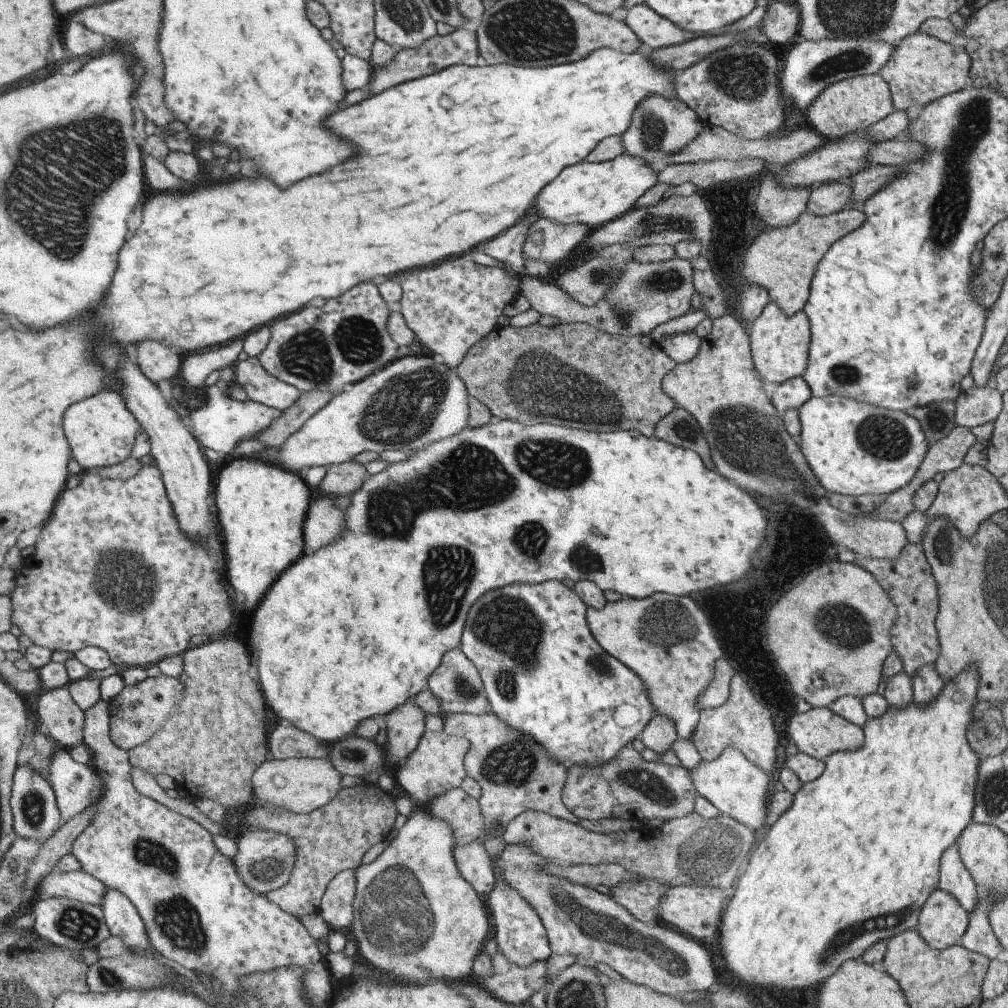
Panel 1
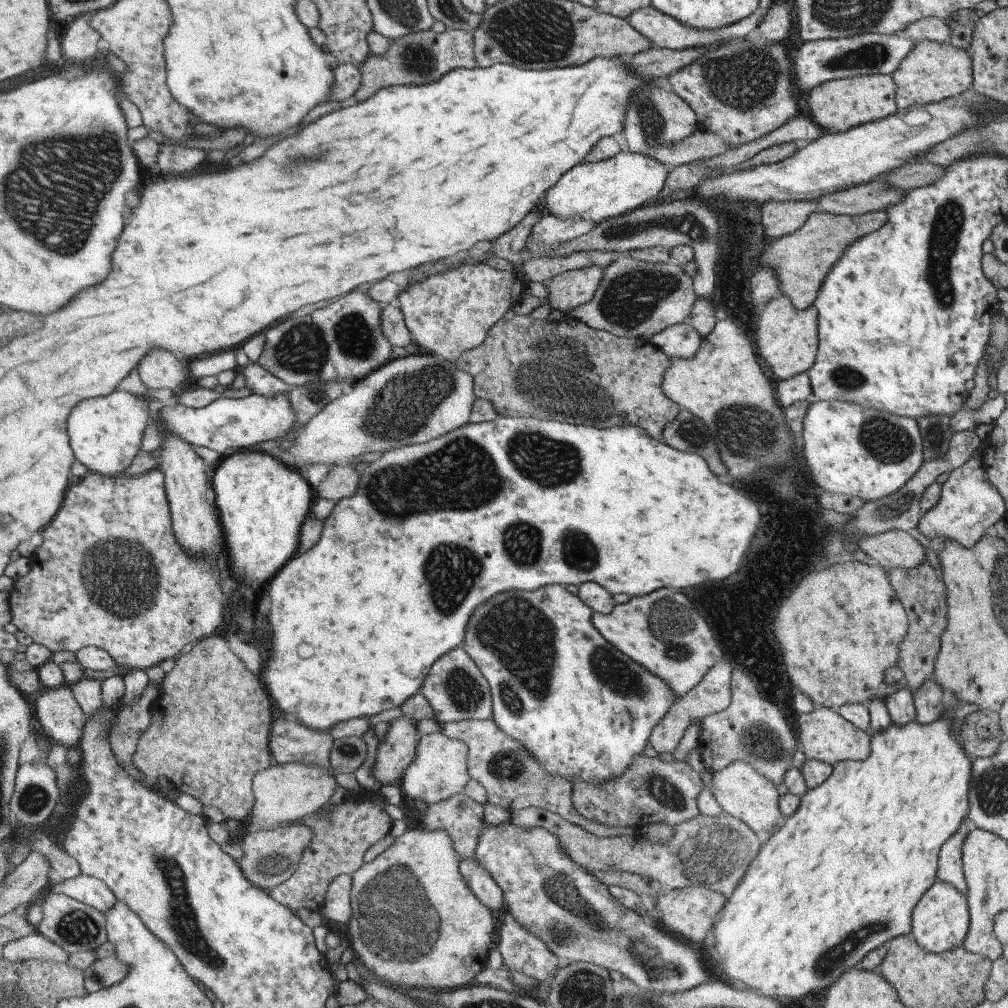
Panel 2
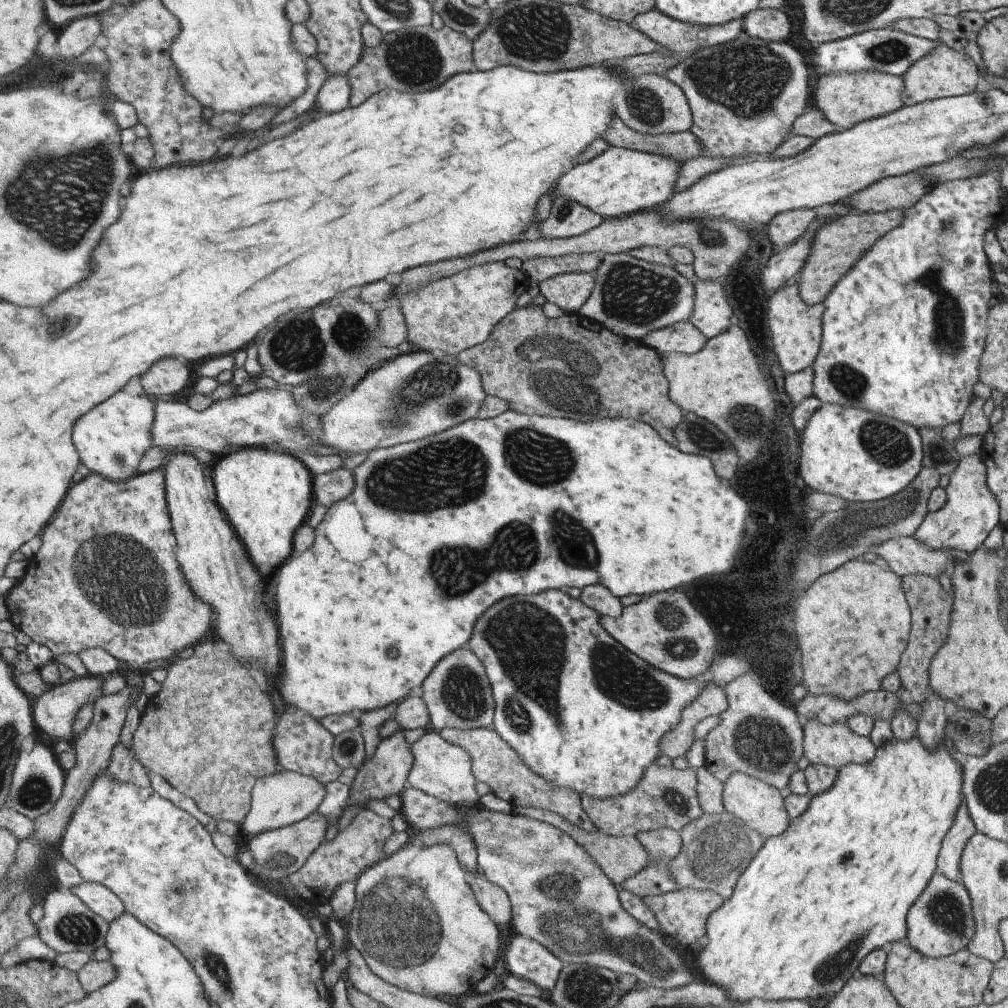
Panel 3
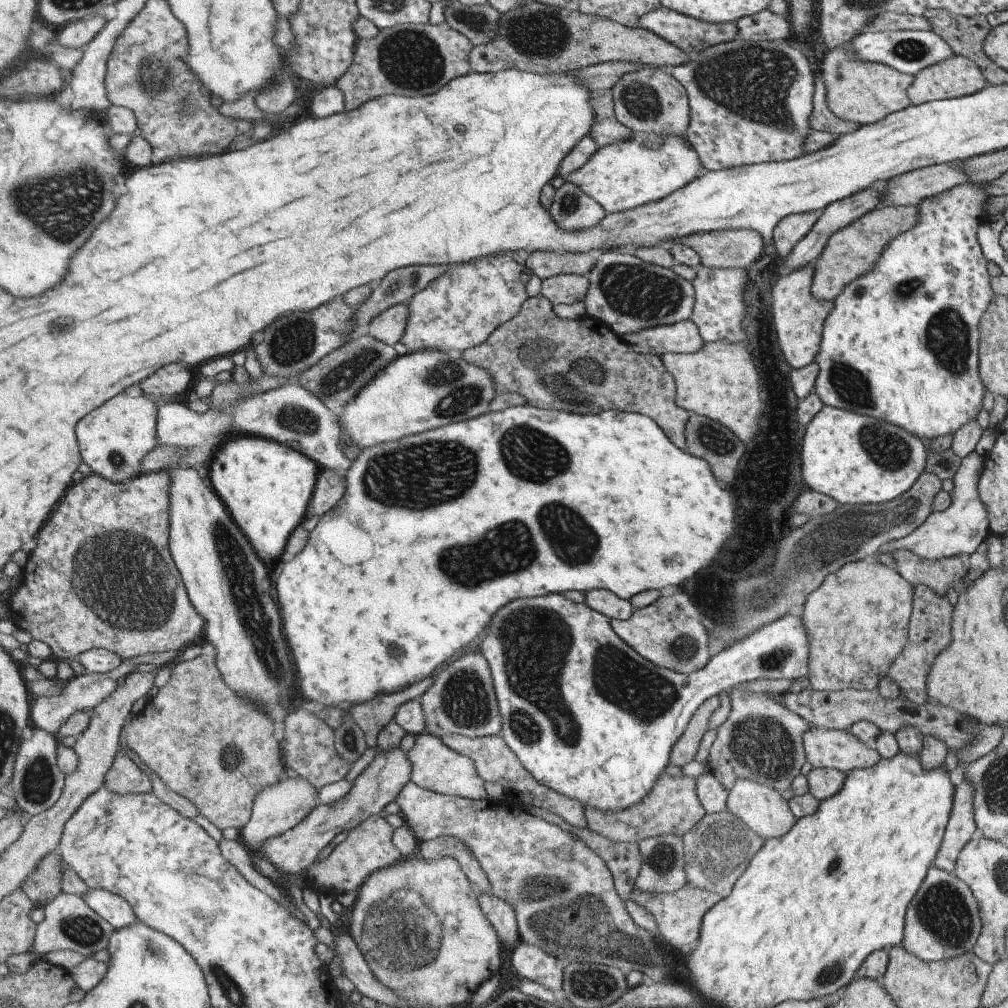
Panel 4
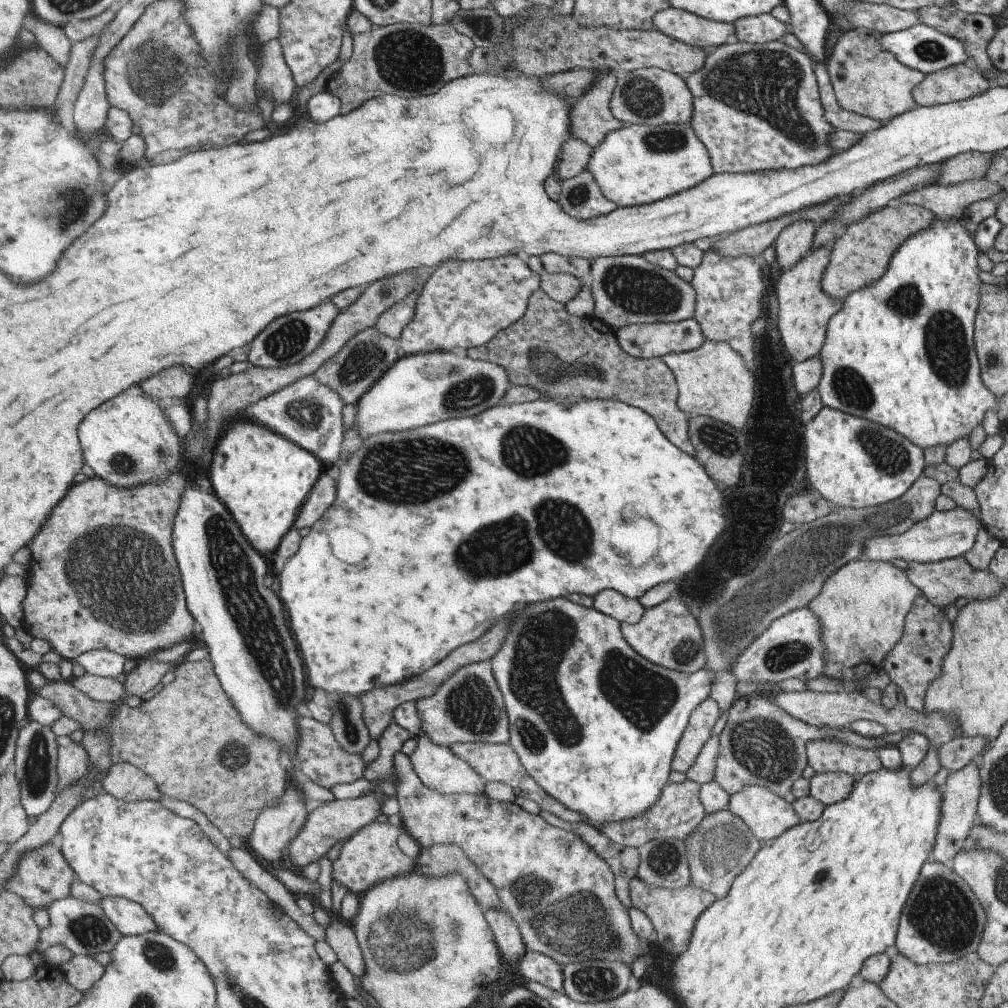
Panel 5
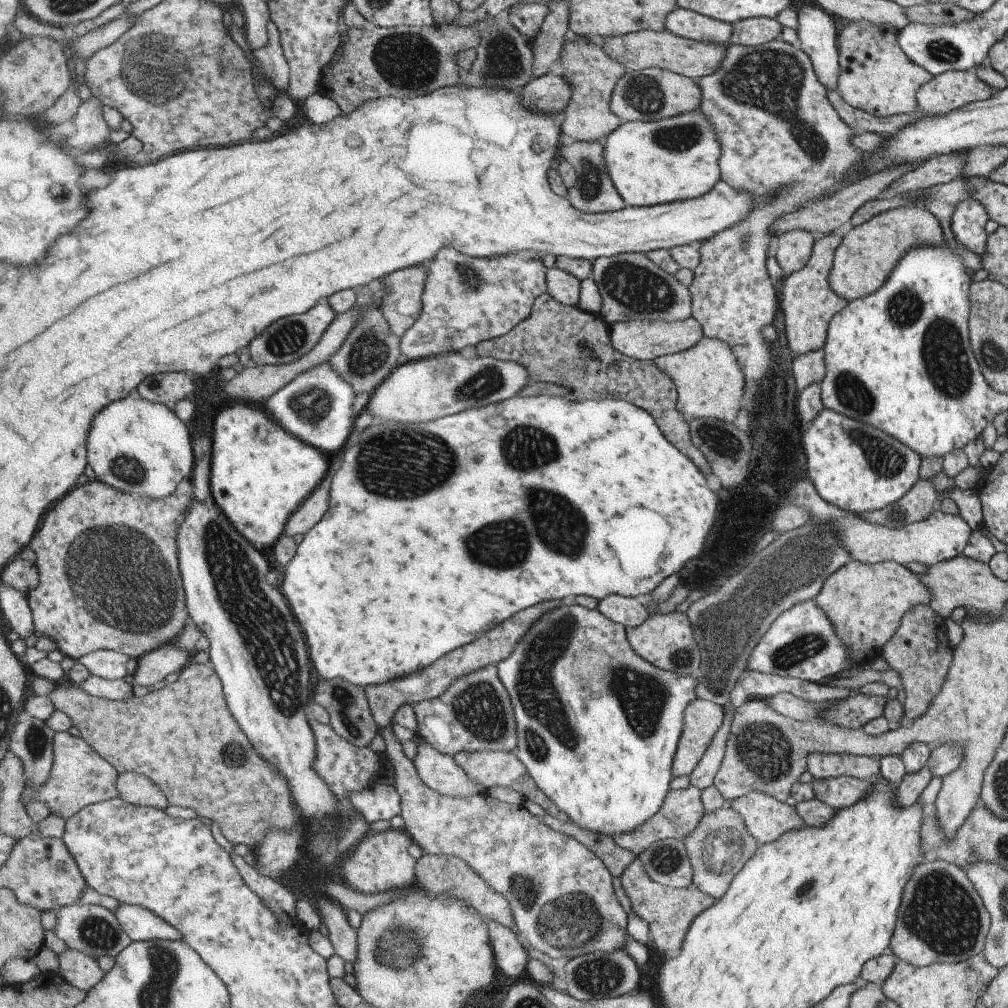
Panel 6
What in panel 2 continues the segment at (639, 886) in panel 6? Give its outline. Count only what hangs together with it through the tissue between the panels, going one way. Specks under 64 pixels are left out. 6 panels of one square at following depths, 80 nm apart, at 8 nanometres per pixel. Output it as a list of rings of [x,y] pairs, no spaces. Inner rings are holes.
[[[693,885],[692,887],[675,889],[661,894],[656,898],[654,910],[659,926],[667,928],[673,934],[684,936],[693,945],[700,945],[705,940],[705,936],[711,934],[713,918],[721,910],[723,902],[725,902],[725,897],[722,894],[715,894],[715,891],[701,885]]]

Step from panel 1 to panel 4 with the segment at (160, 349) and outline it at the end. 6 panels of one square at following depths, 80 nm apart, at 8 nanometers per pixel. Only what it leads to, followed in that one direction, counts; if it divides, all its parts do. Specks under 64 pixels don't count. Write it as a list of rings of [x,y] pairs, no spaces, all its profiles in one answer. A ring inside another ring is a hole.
[[[169,364],[161,368],[157,374],[152,374],[148,379],[143,379],[140,386],[143,392],[154,399],[158,396],[181,396],[189,390],[193,374],[183,364]]]

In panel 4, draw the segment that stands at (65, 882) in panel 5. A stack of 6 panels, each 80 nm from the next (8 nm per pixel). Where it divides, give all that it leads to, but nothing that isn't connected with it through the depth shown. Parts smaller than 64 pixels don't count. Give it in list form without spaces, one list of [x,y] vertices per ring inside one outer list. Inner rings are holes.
[[[59,851],[50,852],[37,863],[34,873],[24,880],[20,890],[27,893],[35,904],[50,903],[63,893],[63,876],[67,867]]]

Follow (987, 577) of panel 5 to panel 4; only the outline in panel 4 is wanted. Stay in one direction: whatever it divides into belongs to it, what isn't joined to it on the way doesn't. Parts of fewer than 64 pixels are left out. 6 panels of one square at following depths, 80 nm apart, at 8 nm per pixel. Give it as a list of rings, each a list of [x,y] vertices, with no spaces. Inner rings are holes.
[[[895,551],[891,554],[897,565],[896,571],[912,585],[930,588],[939,597],[945,596],[949,588],[957,589],[956,584],[966,575],[963,558],[920,559],[911,551]]]

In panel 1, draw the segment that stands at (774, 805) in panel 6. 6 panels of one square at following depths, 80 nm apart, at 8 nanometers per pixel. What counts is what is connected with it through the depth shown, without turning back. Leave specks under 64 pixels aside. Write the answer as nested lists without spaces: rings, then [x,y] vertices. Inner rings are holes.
[[[728,747],[722,754],[712,761],[702,759],[696,769],[689,769],[692,772],[697,794],[706,798],[719,814],[741,821],[747,828],[763,830],[766,828],[766,814],[768,808],[765,806],[769,788],[769,776],[757,765],[753,766],[752,761],[733,747]]]

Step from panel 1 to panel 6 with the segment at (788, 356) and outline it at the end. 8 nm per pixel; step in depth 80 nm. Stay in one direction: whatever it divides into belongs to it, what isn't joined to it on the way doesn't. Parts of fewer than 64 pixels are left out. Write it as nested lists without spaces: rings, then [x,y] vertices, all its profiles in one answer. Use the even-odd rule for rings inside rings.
[[[834,231],[825,233],[822,238],[813,241],[809,260],[797,272],[781,278],[781,312],[783,312],[783,330],[785,340],[791,352],[800,355],[822,348],[826,339],[826,328],[832,316],[847,303],[835,294],[828,285],[828,274],[834,260],[834,250],[842,236]]]

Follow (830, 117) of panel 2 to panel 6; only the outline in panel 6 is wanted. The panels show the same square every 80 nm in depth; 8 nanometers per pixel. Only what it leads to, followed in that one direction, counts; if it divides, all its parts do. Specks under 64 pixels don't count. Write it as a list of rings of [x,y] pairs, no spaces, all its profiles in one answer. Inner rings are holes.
[[[866,20],[838,26],[836,47],[840,71],[836,92],[849,106],[879,117],[917,110],[917,89],[933,76],[903,54],[896,43],[897,33],[894,26],[876,25]]]

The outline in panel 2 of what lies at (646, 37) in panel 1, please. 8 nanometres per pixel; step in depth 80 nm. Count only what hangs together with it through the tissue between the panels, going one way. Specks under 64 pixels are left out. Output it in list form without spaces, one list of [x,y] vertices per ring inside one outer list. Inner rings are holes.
[[[647,7],[636,10],[629,18],[629,22],[639,31],[643,36],[649,38],[655,47],[662,49],[675,49],[676,51],[685,49],[697,49],[706,47],[715,47],[717,45],[727,43],[731,39],[744,38],[744,36],[757,28],[761,12],[752,13],[744,19],[738,20],[736,23],[731,23],[728,26],[721,27],[717,30],[707,31],[705,29],[693,28],[691,25],[682,23],[672,16],[666,15],[664,12],[658,11],[655,7]]]

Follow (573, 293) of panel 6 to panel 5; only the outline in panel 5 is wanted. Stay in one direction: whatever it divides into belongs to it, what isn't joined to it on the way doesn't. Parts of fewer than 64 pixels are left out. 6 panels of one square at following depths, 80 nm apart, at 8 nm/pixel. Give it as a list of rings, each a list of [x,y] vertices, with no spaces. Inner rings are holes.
[[[542,270],[541,273],[541,289],[563,304],[575,299],[586,282],[567,272],[552,273]]]

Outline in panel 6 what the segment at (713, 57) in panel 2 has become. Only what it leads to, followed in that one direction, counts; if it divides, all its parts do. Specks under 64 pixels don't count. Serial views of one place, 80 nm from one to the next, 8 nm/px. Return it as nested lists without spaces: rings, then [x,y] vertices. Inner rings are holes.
[[[781,38],[773,39],[773,42],[769,42],[769,44],[730,44],[726,48],[726,53],[724,59],[721,61],[720,67],[713,74],[701,78],[701,84],[698,85],[698,87],[700,88],[700,111],[709,118],[710,123],[713,125],[714,133],[720,140],[720,148],[723,149],[723,151],[720,152],[719,160],[720,180],[727,182],[727,184],[733,186],[733,188],[741,189],[741,192],[748,193],[752,197],[752,212],[747,219],[741,219],[740,222],[732,224],[731,227],[724,228],[723,231],[717,231],[715,235],[711,235],[709,238],[697,244],[700,261],[699,264],[697,264],[697,268],[694,270],[695,280],[690,286],[690,291],[692,292],[692,316],[695,317],[700,324],[703,337],[719,339],[720,341],[725,340],[727,344],[733,344],[733,348],[737,348],[737,356],[741,356],[741,364],[745,364],[745,381],[748,381],[748,383],[744,384],[744,388],[748,389],[750,392],[751,400],[753,394],[758,392],[760,381],[768,376],[768,373],[772,370],[772,364],[774,363],[769,343],[766,343],[761,335],[763,326],[767,326],[767,324],[773,322],[775,310],[777,310],[777,302],[775,301],[776,294],[773,291],[774,287],[765,271],[767,248],[769,248],[769,242],[771,242],[771,238],[774,236],[772,222],[781,215],[798,211],[806,202],[820,201],[821,199],[829,197],[836,187],[848,185],[845,182],[848,175],[851,175],[856,170],[856,167],[862,161],[866,160],[867,154],[850,143],[852,128],[849,128],[849,126],[845,124],[845,121],[841,120],[841,117],[831,106],[824,86],[815,76],[809,57],[801,49],[794,48]]]

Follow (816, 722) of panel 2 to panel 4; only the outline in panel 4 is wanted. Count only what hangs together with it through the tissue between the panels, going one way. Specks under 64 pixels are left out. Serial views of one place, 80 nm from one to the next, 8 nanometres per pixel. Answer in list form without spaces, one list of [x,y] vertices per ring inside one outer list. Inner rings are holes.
[[[811,727],[802,736],[804,758],[814,769],[837,769],[847,774],[853,769],[868,769],[880,756],[846,730]]]

